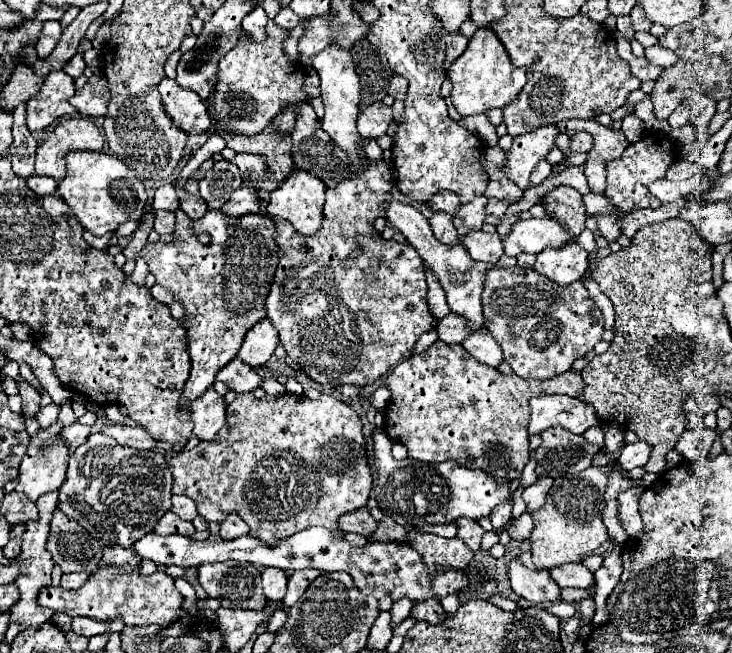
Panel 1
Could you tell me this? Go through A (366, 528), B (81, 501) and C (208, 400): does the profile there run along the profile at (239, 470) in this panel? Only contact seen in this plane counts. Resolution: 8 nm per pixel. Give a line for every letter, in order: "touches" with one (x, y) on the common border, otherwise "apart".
A: touches (347, 513)
B: touches (171, 478)
C: touches (220, 429)

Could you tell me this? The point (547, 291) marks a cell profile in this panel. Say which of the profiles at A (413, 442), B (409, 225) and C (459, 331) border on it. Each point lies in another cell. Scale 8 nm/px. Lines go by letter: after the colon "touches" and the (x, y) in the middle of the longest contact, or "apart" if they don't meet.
A: touches (538, 379)
B: touches (481, 300)
C: apart

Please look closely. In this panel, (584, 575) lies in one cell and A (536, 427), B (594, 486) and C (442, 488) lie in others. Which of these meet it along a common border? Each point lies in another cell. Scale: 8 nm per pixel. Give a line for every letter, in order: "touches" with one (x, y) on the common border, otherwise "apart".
A: apart
B: touches (565, 563)
C: apart

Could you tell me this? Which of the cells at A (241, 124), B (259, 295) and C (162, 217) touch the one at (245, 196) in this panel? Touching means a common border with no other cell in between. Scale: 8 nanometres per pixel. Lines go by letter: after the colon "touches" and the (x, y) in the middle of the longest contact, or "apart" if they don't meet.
A: apart
B: touches (238, 216)
C: apart

